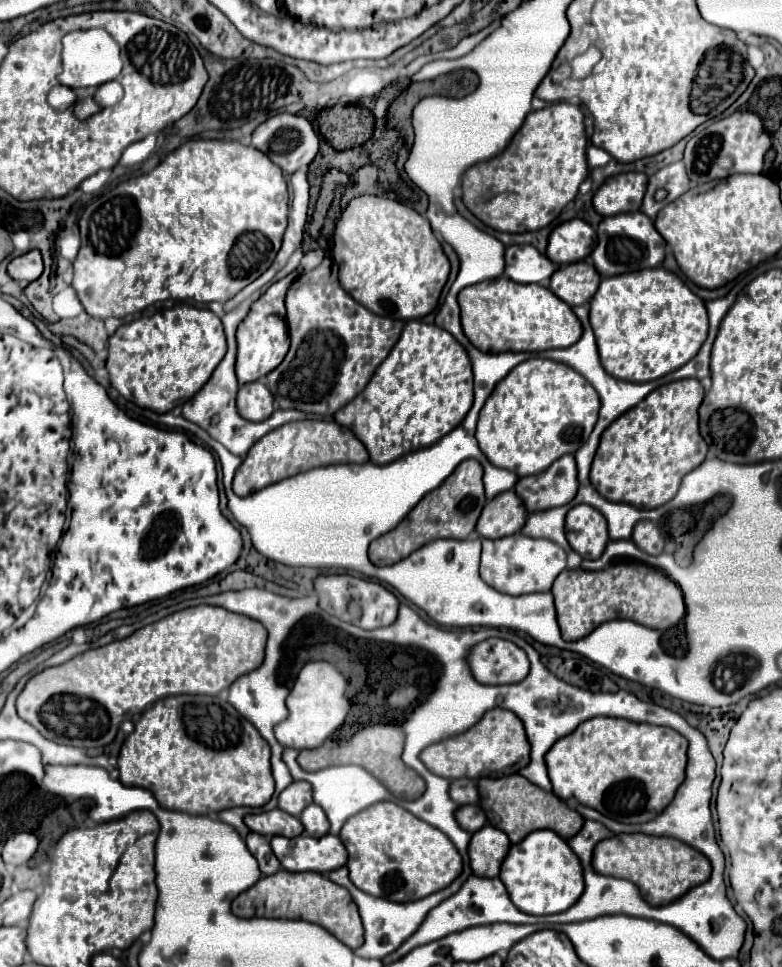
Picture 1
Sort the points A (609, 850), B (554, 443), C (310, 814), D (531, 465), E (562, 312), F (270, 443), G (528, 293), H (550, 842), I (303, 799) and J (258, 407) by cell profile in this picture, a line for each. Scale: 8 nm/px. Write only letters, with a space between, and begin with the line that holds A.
A
B D
C
E G
F
H
I
J

